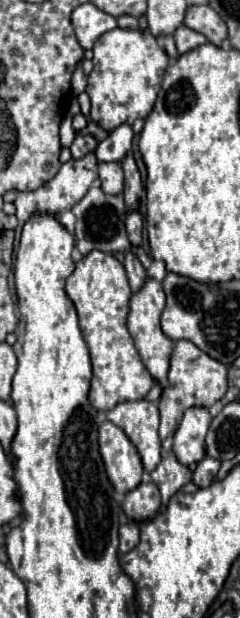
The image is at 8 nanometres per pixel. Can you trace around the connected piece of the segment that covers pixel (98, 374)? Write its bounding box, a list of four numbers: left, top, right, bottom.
[67,251,153,411]

